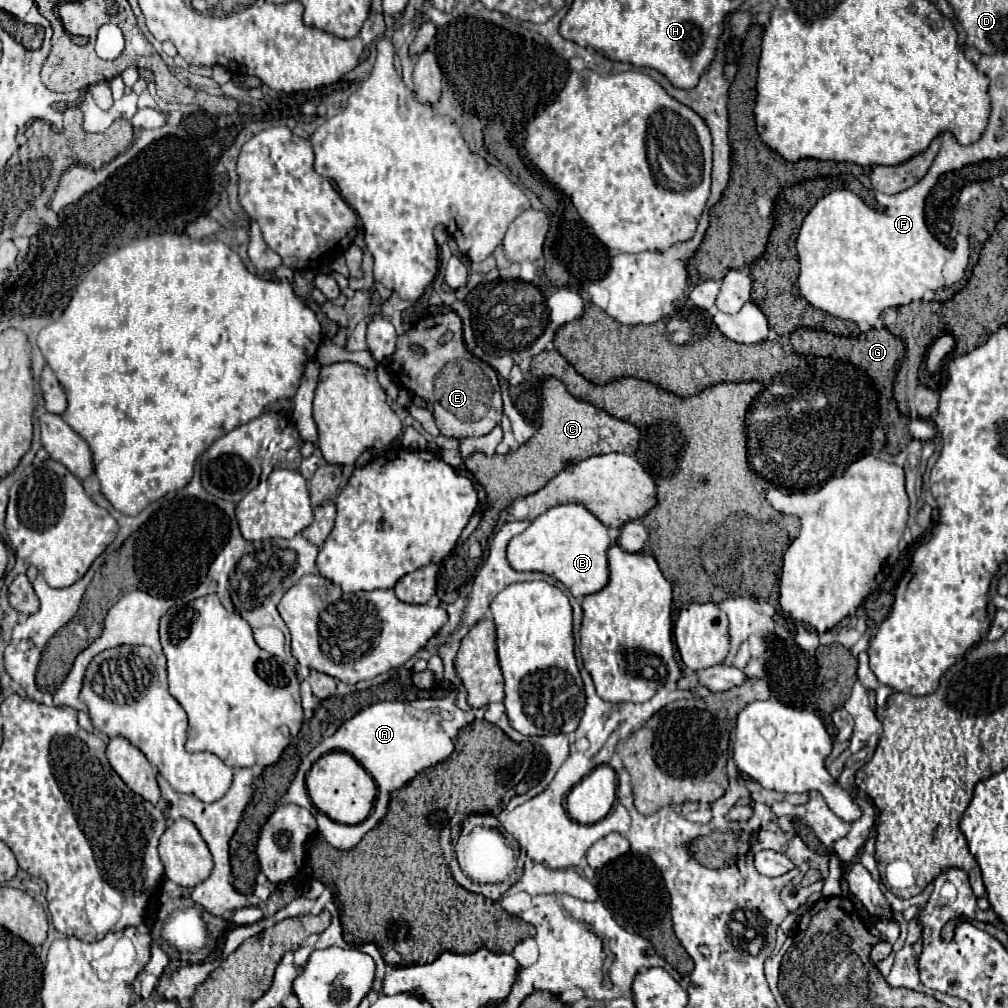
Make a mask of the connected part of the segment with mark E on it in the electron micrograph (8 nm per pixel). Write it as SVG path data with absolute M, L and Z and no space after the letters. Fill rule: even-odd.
M454 311L442 313L442 315L428 315L422 317L410 331L398 337L398 345L394 355L388 359L388 371L412 393L416 393L420 399L428 399L428 403L436 409L436 423L444 437L478 437L490 433L502 419L502 391L498 373L478 357L474 357L462 337L462 321ZM420 343L426 349L426 355L416 355L410 345Z

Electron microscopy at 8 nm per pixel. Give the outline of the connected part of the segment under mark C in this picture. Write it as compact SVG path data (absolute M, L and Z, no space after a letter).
M546 377L542 383L542 427L538 433L512 453L492 457L484 453L472 453L464 465L486 489L490 513L500 513L514 499L542 489L556 473L574 461L612 451L634 455L638 449L638 439L640 431L632 423L610 417L606 411L572 397L558 379Z

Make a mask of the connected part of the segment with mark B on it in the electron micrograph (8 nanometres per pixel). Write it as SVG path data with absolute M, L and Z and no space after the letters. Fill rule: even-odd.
M568 503L568 505L552 507L544 515L540 515L538 519L534 519L532 525L524 533L516 535L510 541L506 553L508 553L510 565L516 571L542 571L542 573L548 573L548 575L556 577L560 583L564 583L578 601L582 601L586 595L598 593L608 583L608 575L610 573L608 573L606 551L608 551L610 545L612 545L612 541L608 537L608 529L586 507Z

